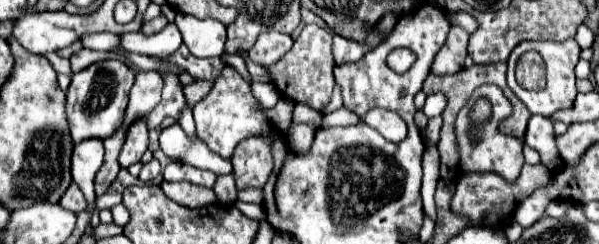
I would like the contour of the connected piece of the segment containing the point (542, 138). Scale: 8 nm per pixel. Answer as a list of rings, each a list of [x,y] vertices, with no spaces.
[[[531,115],[527,131],[525,131],[525,143],[539,151],[541,163],[547,165],[557,155],[557,147],[553,141],[553,125],[543,115]]]

